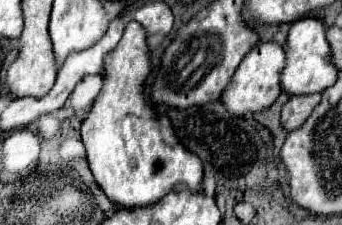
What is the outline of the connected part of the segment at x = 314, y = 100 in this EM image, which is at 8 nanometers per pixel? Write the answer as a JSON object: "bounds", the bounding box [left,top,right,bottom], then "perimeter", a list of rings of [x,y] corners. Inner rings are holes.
{"bounds":[282,93,322,131],"perimeter":[[[320,93],[290,97],[288,103],[282,107],[282,125],[284,125],[284,129],[294,131],[294,129],[302,127],[302,123],[306,123],[308,115],[320,103],[320,99],[322,99]]]}

